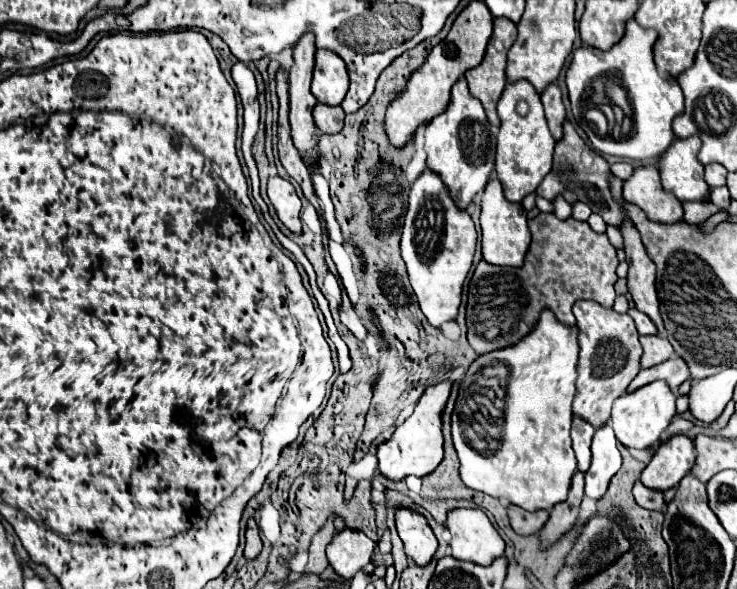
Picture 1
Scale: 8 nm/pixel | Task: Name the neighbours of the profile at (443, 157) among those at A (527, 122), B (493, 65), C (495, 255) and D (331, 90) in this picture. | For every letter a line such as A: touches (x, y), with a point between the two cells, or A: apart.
A: touches (495, 157)
B: touches (480, 102)
C: touches (486, 184)
D: apart

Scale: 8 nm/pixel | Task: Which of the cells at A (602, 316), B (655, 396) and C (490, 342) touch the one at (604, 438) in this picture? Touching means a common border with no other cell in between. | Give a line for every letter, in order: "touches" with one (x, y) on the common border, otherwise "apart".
A: touches (602, 425)
B: touches (614, 433)
C: apart

